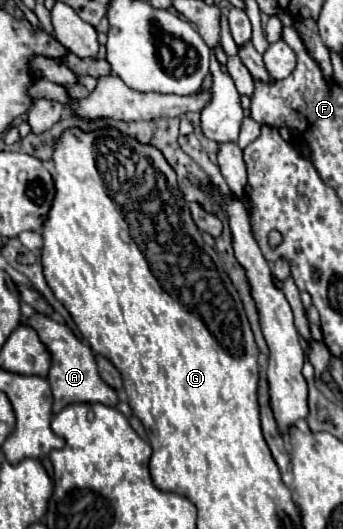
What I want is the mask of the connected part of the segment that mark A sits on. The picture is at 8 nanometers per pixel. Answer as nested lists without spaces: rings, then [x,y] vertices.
[[[34,312],[30,318],[26,318],[26,322],[30,328],[34,328],[42,340],[42,344],[46,346],[46,350],[50,352],[50,372],[48,372],[48,384],[52,388],[52,412],[60,412],[64,406],[74,404],[74,402],[100,402],[106,406],[116,406],[118,404],[118,394],[114,392],[114,388],[110,388],[98,374],[96,374],[96,362],[92,356],[90,346],[86,346],[84,342],[80,342],[72,330],[56,320],[52,320],[46,314],[38,314]]]

